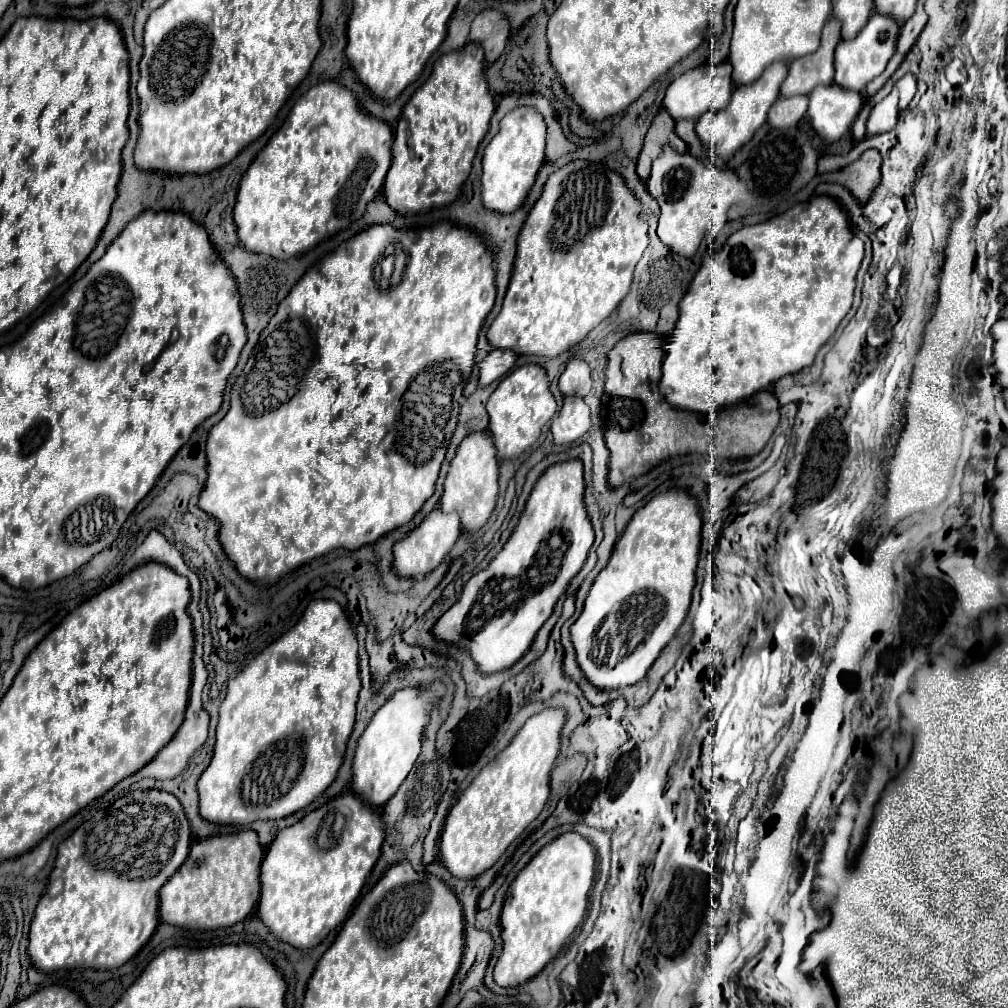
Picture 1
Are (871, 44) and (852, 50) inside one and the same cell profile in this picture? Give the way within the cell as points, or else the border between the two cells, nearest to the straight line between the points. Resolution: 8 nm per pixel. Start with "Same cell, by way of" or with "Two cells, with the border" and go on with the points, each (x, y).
Same cell, by way of (861, 44)

